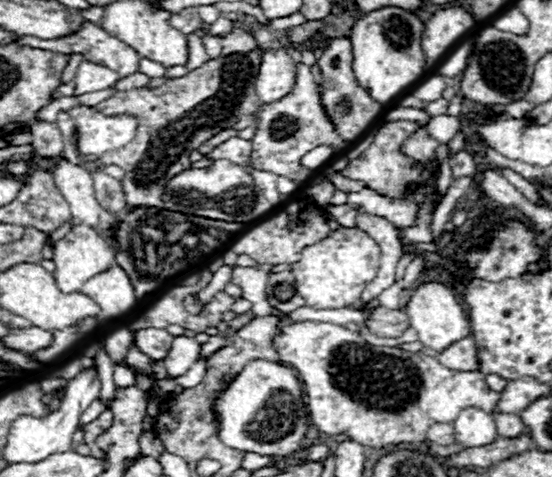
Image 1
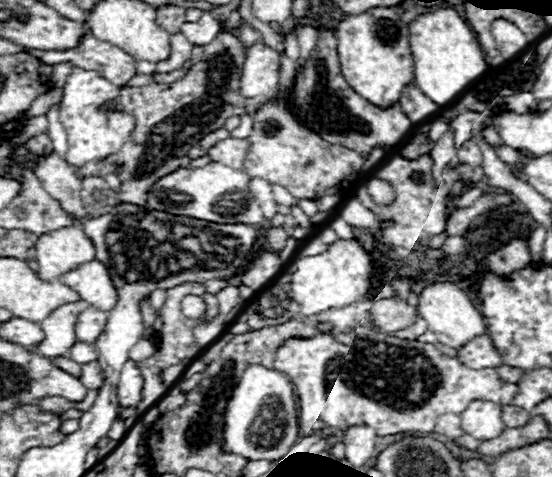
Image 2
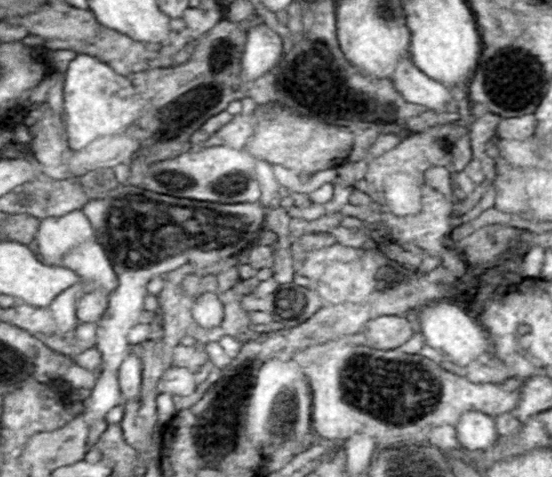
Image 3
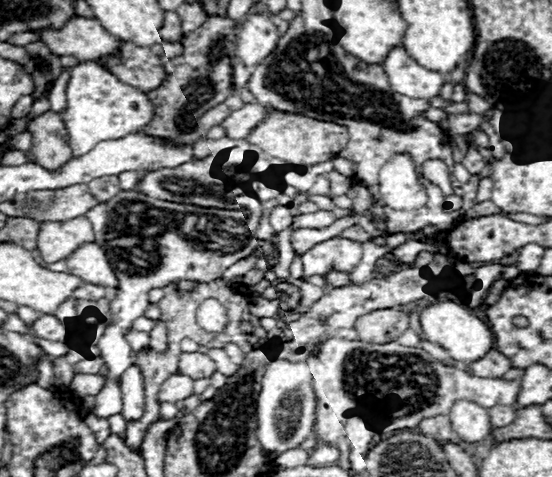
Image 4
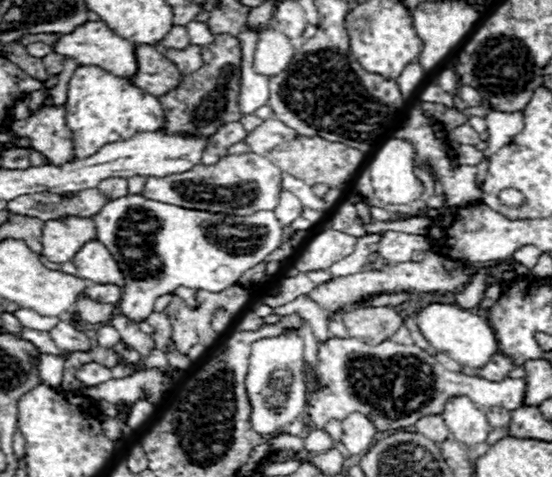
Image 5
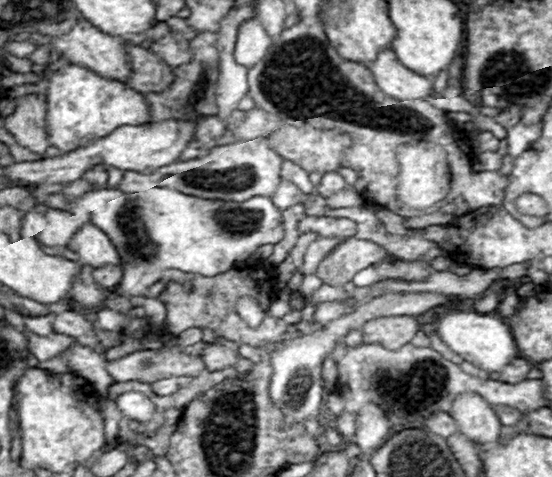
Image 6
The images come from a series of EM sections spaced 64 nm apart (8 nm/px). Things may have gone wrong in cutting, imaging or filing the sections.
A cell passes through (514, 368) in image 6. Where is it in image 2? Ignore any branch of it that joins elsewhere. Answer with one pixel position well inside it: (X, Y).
(481, 355)

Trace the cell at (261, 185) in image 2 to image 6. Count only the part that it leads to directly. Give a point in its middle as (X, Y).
(288, 195)

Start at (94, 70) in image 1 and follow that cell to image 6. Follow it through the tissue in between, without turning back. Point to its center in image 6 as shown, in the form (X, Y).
(81, 108)

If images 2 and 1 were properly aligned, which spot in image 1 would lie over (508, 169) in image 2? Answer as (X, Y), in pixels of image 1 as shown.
(504, 181)

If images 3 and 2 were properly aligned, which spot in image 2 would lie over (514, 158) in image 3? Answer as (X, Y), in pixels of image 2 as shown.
(513, 138)

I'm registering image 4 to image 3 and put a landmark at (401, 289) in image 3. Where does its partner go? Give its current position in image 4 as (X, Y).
(398, 282)

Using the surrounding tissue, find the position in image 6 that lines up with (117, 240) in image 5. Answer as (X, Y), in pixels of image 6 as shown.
(115, 225)

